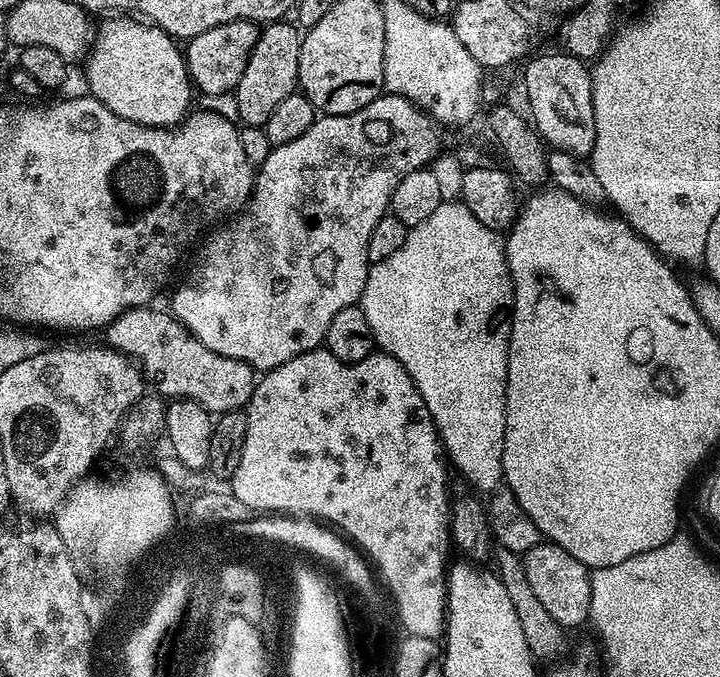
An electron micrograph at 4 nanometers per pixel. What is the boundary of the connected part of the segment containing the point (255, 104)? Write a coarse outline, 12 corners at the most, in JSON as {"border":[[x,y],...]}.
{"border":[[269,23],[234,89],[241,125],[263,128],[297,91],[302,32]]}

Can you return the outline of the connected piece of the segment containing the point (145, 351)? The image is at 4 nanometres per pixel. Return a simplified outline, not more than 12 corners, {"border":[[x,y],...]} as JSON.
{"border":[[171,311],[123,312],[107,343],[167,398],[243,409],[257,373]]}

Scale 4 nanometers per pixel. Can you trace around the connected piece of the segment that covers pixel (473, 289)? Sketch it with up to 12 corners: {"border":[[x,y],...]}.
{"border":[[463,202],[358,305],[450,461],[504,478],[512,275]]}

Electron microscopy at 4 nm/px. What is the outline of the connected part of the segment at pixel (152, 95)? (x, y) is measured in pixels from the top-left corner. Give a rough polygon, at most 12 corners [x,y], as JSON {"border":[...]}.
{"border":[[108,20],[87,91],[114,114],[175,126],[193,107],[185,53],[155,24]]}

